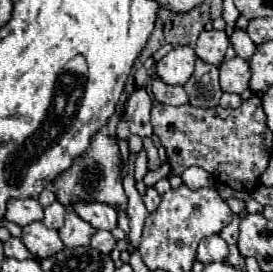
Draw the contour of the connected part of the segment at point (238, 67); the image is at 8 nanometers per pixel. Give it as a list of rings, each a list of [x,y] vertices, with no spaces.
[[[235,56],[221,64],[221,90],[241,94],[249,88],[249,62]]]

